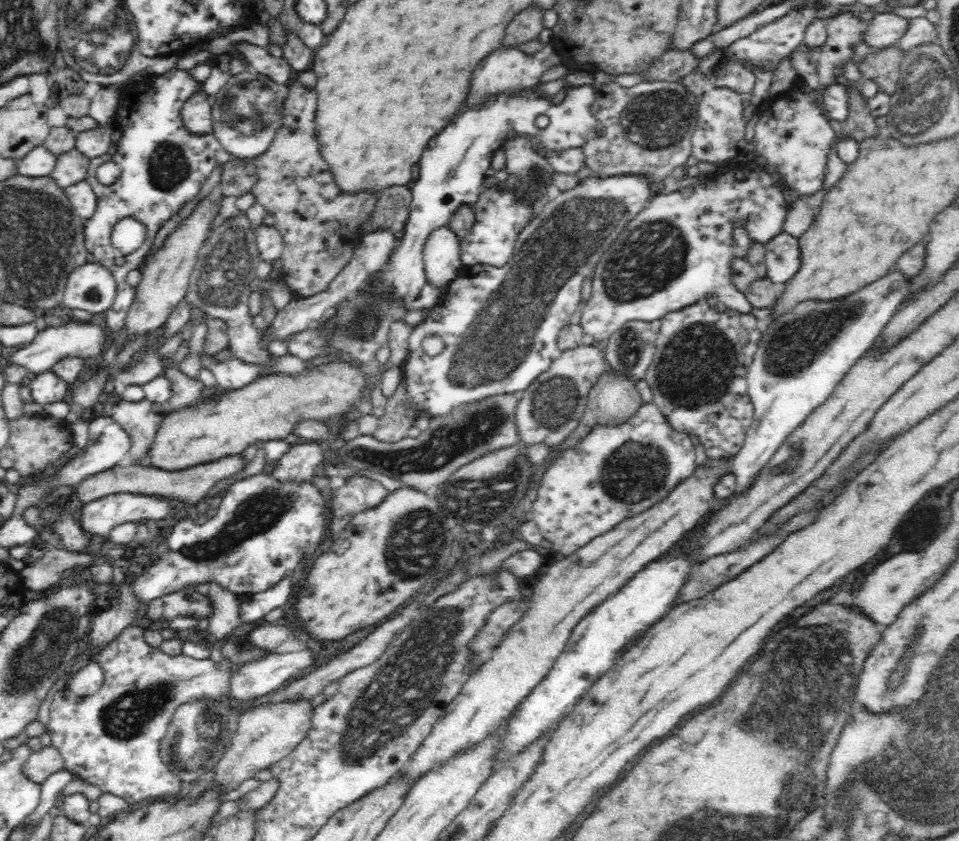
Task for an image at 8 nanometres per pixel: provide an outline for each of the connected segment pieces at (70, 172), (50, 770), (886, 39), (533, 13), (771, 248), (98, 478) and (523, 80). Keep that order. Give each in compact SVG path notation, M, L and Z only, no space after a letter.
M76 149L60 153L56 158L56 166L49 176L54 183L65 189L67 186L84 181L88 172L89 158Z
M54 746L34 751L22 765L22 773L38 784L42 784L48 776L60 770L65 770L64 759Z
M876 13L870 20L870 24L866 26L864 42L866 42L866 46L876 50L888 48L902 38L906 28L908 28L908 23L909 20L895 13Z
M538 7L526 8L508 24L504 42L520 42L521 45L537 39L543 30L542 17L542 11Z
M782 231L766 242L766 278L776 284L790 280L790 274L798 270L799 239Z
M242 453L172 472L150 465L142 466L126 461L85 478L74 488L74 493L82 504L118 493L148 495L158 497L158 499L174 499L184 503L196 504L216 483L244 473L247 465L250 465L250 460L247 460Z
M553 42L543 45L542 50L534 55L525 55L519 48L508 48L508 50L496 50L488 58L480 62L480 66L474 70L472 82L470 82L470 94L478 90L478 94L486 94L486 90L494 90L488 98L496 94L512 94L536 88L541 82L542 76L552 67L560 65L559 52Z

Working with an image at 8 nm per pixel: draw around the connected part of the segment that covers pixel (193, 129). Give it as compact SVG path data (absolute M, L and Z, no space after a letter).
M203 87L203 90L195 93L182 108L184 126L192 134L202 135L213 131L212 108L208 104L208 97Z

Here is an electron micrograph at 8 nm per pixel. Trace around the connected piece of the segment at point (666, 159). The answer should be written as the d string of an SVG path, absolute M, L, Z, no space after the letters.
M646 82L622 88L618 84L606 83L595 88L598 108L598 123L601 134L582 147L584 166L592 170L594 176L606 178L618 174L643 175L652 182L662 182L664 176L672 174L672 170L684 164L691 155L691 139L696 131L698 120L699 98L691 94L679 82Z

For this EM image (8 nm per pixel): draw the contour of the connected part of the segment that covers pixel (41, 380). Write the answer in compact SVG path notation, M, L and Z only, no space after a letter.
M52 370L31 376L29 383L32 402L42 406L64 401L66 392L70 392L71 386L62 381L62 378L54 374Z

